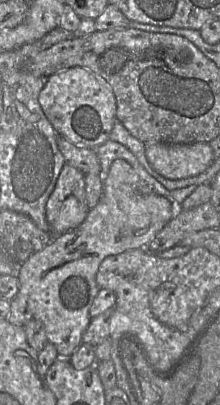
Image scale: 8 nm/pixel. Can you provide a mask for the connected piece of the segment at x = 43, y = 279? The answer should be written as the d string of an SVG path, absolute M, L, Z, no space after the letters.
M116 159L104 180L103 193L97 205L90 209L83 223L74 230L54 236L42 250L32 254L18 265L16 277L19 283L17 295L25 296L33 319L43 323L46 337L58 352L59 357L69 359L82 344L82 335L88 327L89 314L94 298L100 291L96 274L102 261L111 255L127 250L147 248L155 236L176 214L176 208L166 197L139 192L139 176L124 159Z

